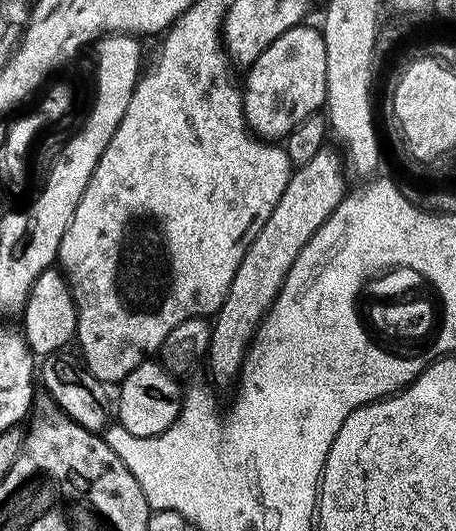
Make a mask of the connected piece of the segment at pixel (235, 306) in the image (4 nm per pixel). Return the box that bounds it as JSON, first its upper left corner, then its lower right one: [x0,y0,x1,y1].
[208,145,348,384]

